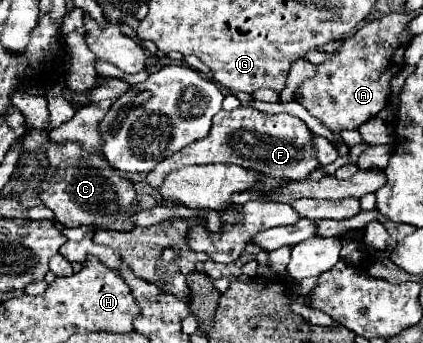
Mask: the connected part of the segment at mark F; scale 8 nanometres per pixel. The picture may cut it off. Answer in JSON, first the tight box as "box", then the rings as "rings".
{"box":[143,106,317,188],"rings":[[[239,106],[231,112],[221,110],[217,116],[213,116],[209,136],[191,142],[179,154],[173,154],[167,160],[159,162],[155,170],[143,178],[143,182],[157,188],[161,186],[161,180],[165,180],[165,174],[169,174],[171,170],[179,170],[191,164],[213,164],[213,162],[239,164],[271,178],[289,178],[289,180],[303,180],[311,170],[317,168],[317,160],[313,158],[313,148],[311,148],[311,132],[303,120],[291,114],[265,114],[255,108]]]}

